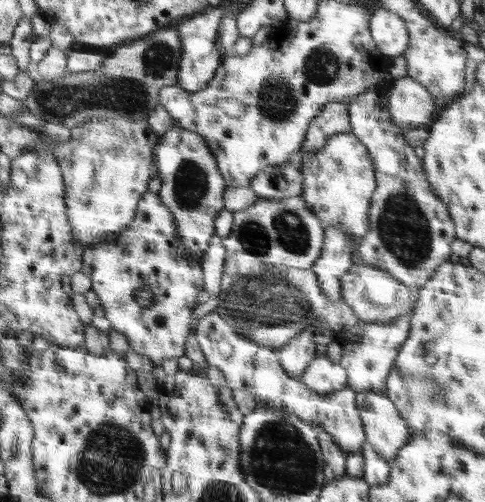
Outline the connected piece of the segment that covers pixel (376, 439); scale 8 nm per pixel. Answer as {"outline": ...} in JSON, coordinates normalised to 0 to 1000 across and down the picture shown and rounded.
{"outline":[[[753,779],[738,781],[734,805],[740,813],[755,878],[773,894],[777,904],[806,916],[814,912],[816,900],[845,875],[854,863],[835,835],[823,827],[814,805],[798,793],[792,781]]]}

